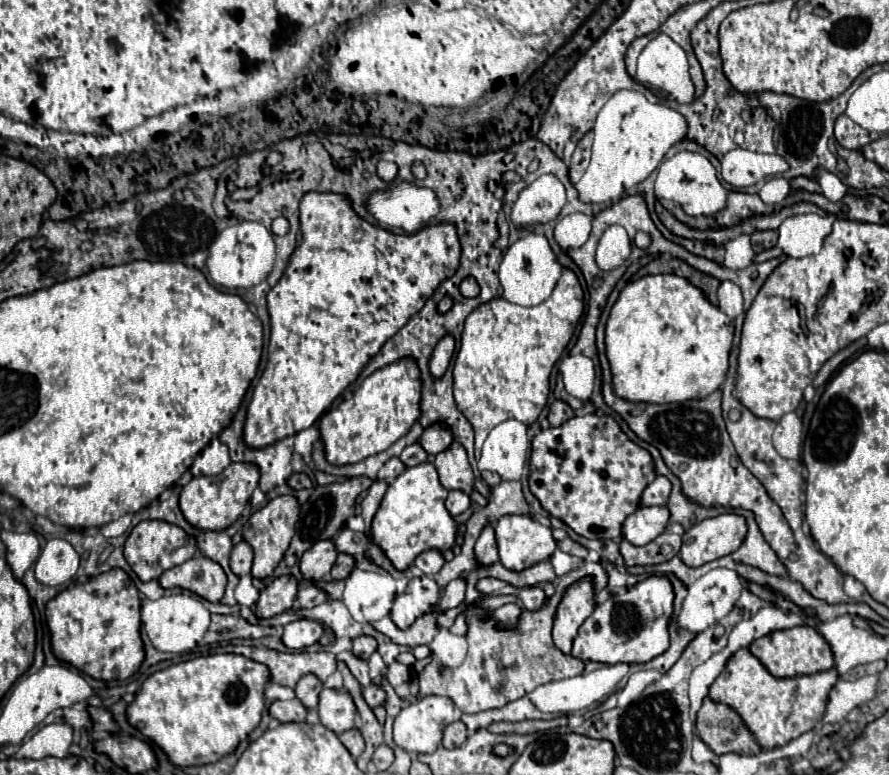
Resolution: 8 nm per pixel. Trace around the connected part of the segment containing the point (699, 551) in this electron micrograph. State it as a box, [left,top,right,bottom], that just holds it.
[679,513,747,567]

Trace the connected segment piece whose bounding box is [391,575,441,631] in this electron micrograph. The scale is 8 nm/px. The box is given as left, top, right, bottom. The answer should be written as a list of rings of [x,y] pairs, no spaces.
[[[421,575],[409,581],[403,595],[399,595],[391,609],[391,619],[397,629],[409,629],[415,619],[425,615],[441,599],[441,587],[437,587],[431,575]]]

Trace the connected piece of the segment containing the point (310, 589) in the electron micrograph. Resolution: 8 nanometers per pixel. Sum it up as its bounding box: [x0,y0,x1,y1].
[297,582,329,609]

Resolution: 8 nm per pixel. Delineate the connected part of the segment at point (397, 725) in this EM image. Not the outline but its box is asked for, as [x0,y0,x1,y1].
[393,697,455,753]

